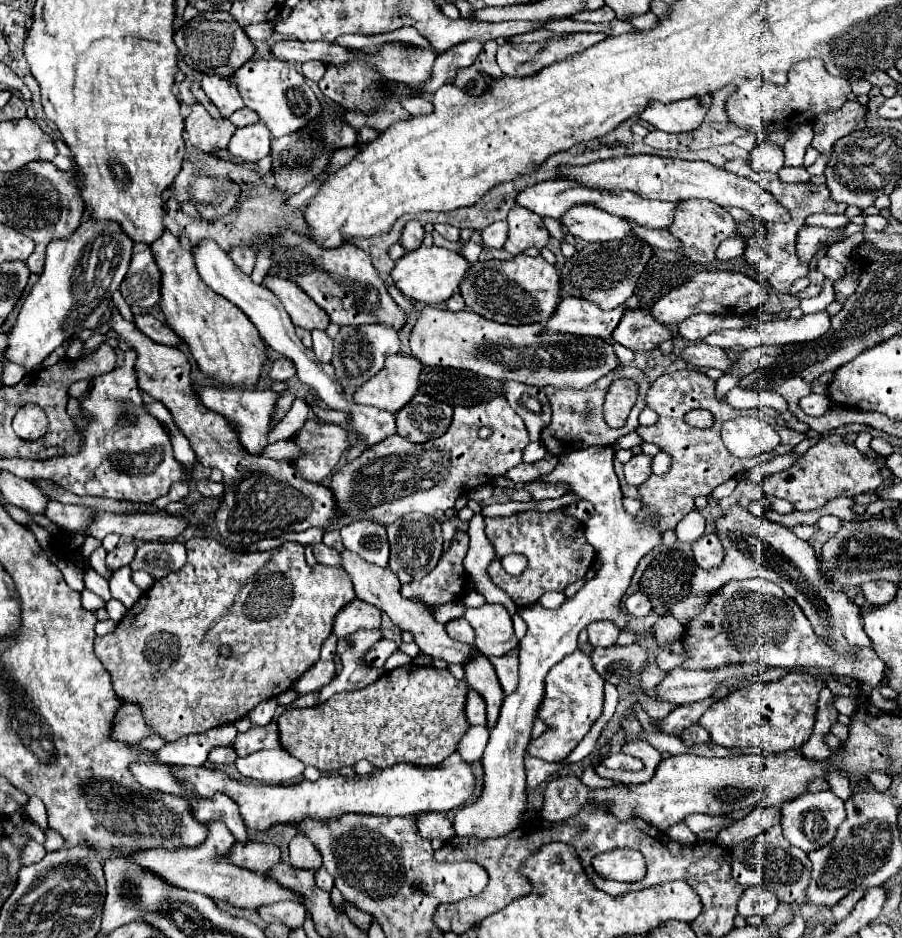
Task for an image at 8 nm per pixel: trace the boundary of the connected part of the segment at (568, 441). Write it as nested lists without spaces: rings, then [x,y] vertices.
[[[619,365],[617,369],[613,369],[611,373],[607,373],[607,377],[601,377],[599,381],[595,381],[595,385],[589,385],[587,389],[555,389],[555,387],[545,387],[547,399],[551,403],[551,423],[549,427],[543,429],[541,433],[541,443],[543,447],[561,457],[567,455],[571,451],[579,451],[583,447],[611,447],[621,435],[631,433],[637,427],[637,417],[629,417],[629,423],[623,425],[621,429],[611,429],[607,423],[603,423],[603,383],[611,383],[613,379],[619,377],[633,377],[633,381],[641,387],[641,389],[649,389],[649,375],[643,369],[631,367],[631,365]]]

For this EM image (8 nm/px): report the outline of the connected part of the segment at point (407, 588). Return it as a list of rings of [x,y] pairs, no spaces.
[[[457,531],[451,549],[443,553],[439,565],[423,579],[411,581],[401,587],[403,597],[409,599],[413,595],[419,595],[429,607],[461,599],[465,595],[463,589],[467,583],[467,571],[463,567],[467,547],[469,547],[467,533]]]

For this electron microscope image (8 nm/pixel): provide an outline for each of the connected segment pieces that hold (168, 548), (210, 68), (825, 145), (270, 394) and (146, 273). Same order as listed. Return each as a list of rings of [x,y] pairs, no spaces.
[[[147,541],[137,547],[131,561],[133,571],[147,571],[151,577],[161,579],[167,573],[185,565],[185,545],[179,541]]]
[[[201,11],[191,21],[183,23],[175,31],[175,45],[179,47],[181,59],[193,67],[195,71],[201,71],[205,75],[219,75],[219,77],[231,77],[243,63],[247,63],[255,55],[255,47],[251,39],[245,35],[243,27],[237,25],[235,17],[227,11]]]
[[[847,101],[839,111],[835,113],[823,113],[818,115],[813,122],[815,136],[811,147],[815,147],[819,153],[831,151],[831,147],[845,135],[849,135],[853,129],[857,129],[867,119],[867,107],[859,101]]]
[[[203,385],[203,387],[199,387],[195,393],[197,393],[199,401],[201,401],[207,409],[211,409],[211,411],[215,411],[215,413],[219,413],[219,415],[231,419],[231,421],[235,421],[237,427],[239,427],[239,441],[241,441],[241,445],[243,445],[251,455],[261,455],[261,451],[263,451],[268,444],[267,433],[269,433],[269,421],[271,421],[273,409],[275,409],[275,399],[279,397],[275,391],[271,391],[271,389],[267,389],[267,391],[233,389],[233,387],[227,389],[227,387]]]
[[[149,249],[135,253],[119,291],[131,307],[149,309],[161,299],[161,273]]]

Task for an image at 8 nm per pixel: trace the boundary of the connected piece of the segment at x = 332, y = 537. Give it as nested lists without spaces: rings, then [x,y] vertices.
[[[333,529],[333,531],[325,531],[323,535],[323,543],[337,549],[337,551],[343,551],[343,543],[341,543],[341,537],[339,537],[339,529]]]

